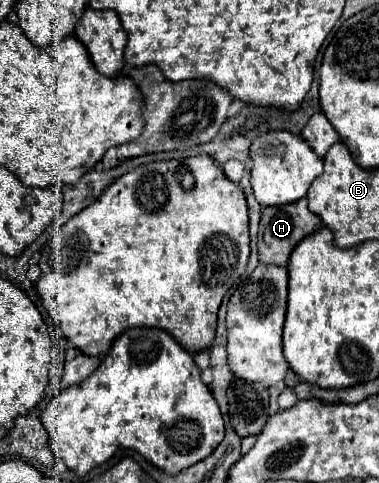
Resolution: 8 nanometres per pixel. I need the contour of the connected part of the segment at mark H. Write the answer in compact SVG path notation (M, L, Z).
M301 198L301 200L293 202L293 204L285 204L285 206L265 208L265 212L261 216L261 224L259 224L259 234L261 234L261 242L263 242L263 244L259 244L259 262L275 264L275 266L287 266L293 248L305 236L317 232L321 226L323 226L321 218L309 212L307 198Z

